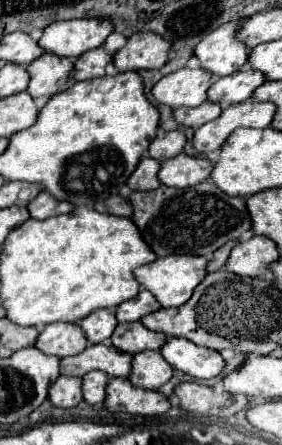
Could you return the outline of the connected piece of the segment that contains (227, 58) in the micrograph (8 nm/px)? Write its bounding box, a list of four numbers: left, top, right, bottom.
[194,22,248,78]

